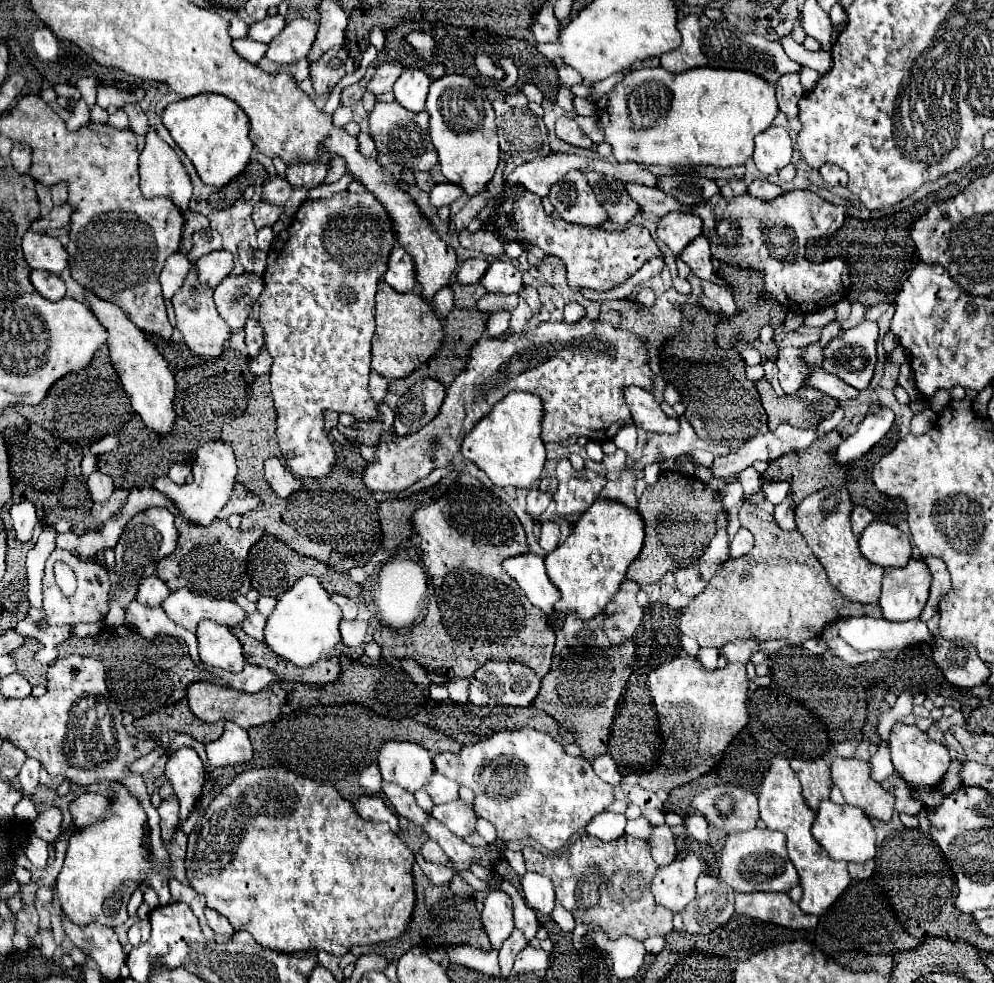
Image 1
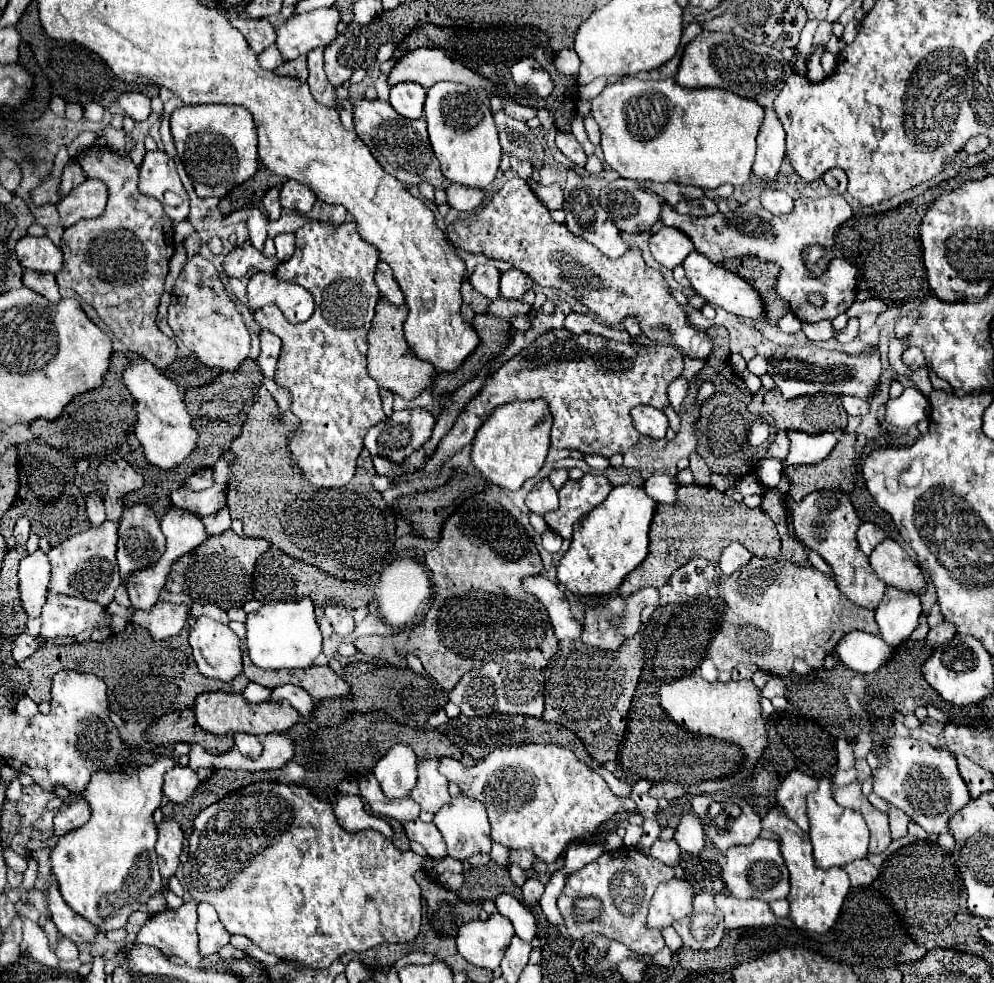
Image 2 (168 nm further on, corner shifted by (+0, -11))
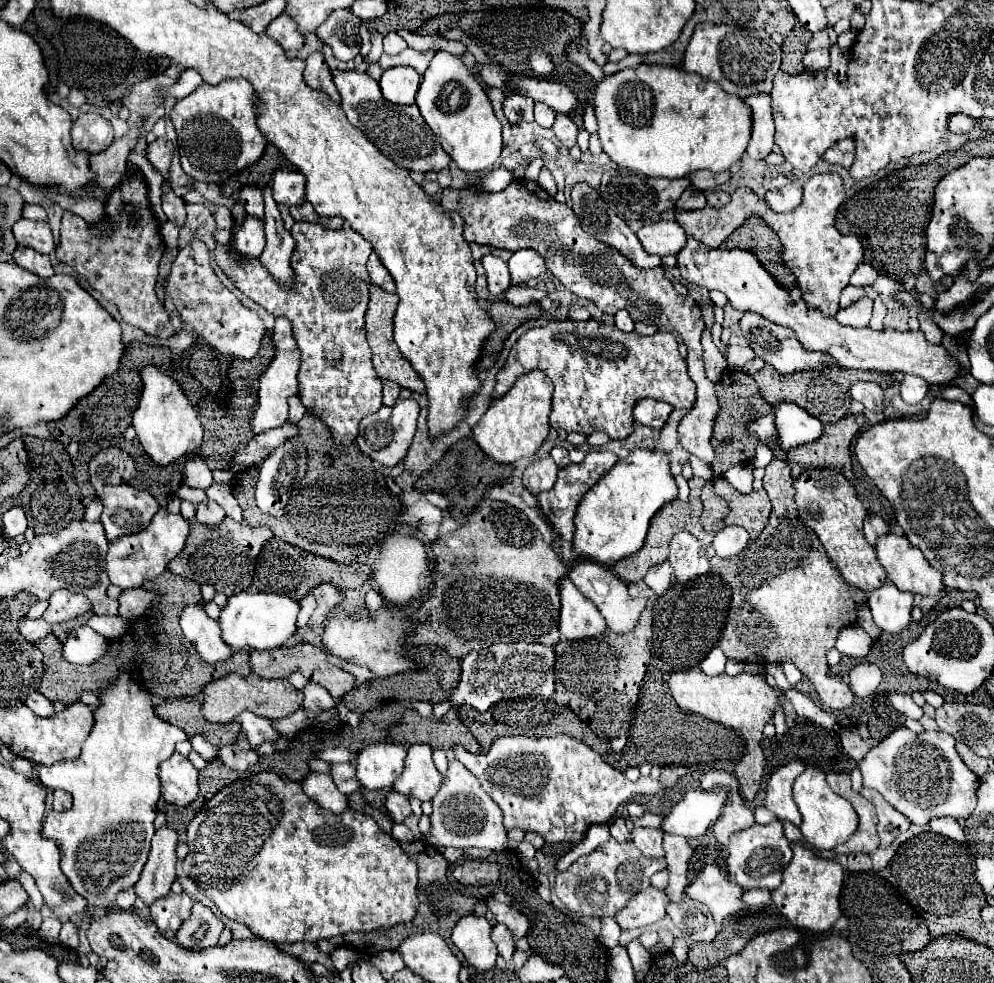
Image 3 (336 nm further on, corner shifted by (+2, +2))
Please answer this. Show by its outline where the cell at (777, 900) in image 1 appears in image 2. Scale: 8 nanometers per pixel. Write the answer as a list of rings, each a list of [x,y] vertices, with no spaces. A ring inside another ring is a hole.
[[[716,894],[716,906],[724,912],[726,928],[758,928],[780,924],[784,928],[796,928],[790,918],[778,918],[770,904],[764,900],[738,900],[728,894]]]

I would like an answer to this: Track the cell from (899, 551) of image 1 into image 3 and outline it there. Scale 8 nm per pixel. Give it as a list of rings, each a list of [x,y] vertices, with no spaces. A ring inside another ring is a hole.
[[[882,535],[876,543],[876,555],[888,579],[900,591],[934,597],[944,589],[942,573],[936,571],[906,537]]]

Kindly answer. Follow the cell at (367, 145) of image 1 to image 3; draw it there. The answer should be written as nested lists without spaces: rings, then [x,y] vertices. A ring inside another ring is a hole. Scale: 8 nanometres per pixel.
[[[312,53],[312,55],[306,59],[304,81],[306,81],[306,85],[310,85],[312,89],[324,91],[334,103],[340,103],[340,93],[338,93],[336,85],[332,83],[332,75],[330,75],[330,71],[328,71],[328,65],[324,63],[324,55],[322,55],[322,53]]]

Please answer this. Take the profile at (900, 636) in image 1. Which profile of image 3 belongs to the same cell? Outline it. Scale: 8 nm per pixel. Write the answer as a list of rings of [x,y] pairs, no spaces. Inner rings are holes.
[[[858,625],[844,627],[838,635],[838,641],[836,641],[836,649],[846,657],[862,659],[870,653],[870,647],[872,647],[870,635]]]

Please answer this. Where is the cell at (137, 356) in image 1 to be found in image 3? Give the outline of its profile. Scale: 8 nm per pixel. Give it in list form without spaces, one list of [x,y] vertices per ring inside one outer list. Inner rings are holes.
[[[144,367],[142,381],[144,381],[144,389],[140,395],[138,409],[132,415],[132,425],[148,457],[156,465],[166,467],[176,459],[198,451],[202,447],[202,435],[204,435],[202,425],[198,421],[192,403],[182,393],[180,385],[172,377],[164,375],[158,367]]]

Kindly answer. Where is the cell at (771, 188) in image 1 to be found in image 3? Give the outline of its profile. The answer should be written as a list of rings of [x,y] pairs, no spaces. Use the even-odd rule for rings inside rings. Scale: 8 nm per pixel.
[[[790,183],[776,191],[770,191],[766,195],[766,203],[776,213],[794,211],[794,207],[798,207],[802,203],[802,187],[798,183]]]

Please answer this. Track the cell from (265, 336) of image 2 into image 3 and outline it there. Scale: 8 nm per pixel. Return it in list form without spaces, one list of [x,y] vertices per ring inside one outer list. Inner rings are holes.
[[[278,317],[276,319],[276,327],[274,327],[274,343],[276,343],[276,355],[272,359],[272,363],[268,365],[268,369],[264,371],[264,375],[260,375],[260,391],[258,391],[258,409],[254,413],[252,419],[252,427],[254,433],[262,433],[268,431],[272,427],[280,427],[286,419],[288,419],[288,397],[298,393],[298,367],[300,367],[300,349],[294,341],[292,335],[292,325],[286,317]]]

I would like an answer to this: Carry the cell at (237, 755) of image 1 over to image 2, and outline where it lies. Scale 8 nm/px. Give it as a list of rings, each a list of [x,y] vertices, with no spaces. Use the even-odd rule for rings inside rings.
[[[236,732],[234,734],[234,748],[238,748],[242,752],[242,756],[256,760],[262,754],[262,742],[258,736],[252,734],[244,734],[244,732]]]

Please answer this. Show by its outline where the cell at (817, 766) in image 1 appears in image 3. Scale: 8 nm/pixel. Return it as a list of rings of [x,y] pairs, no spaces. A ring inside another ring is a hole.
[[[790,761],[788,765],[778,767],[766,785],[766,799],[764,807],[774,813],[778,819],[786,819],[796,827],[802,823],[802,815],[792,799],[792,785],[796,777],[804,771],[804,763]]]

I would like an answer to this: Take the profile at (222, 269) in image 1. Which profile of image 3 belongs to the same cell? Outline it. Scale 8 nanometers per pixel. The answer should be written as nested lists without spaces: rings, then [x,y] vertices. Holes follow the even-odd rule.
[[[248,215],[246,221],[242,223],[242,227],[236,233],[234,245],[236,245],[236,249],[240,253],[258,257],[264,251],[264,245],[266,245],[266,239],[264,239],[264,221]]]

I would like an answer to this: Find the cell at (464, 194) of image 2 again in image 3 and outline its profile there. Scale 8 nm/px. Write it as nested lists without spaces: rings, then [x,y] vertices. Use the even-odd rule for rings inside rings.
[[[496,167],[494,171],[488,173],[488,177],[484,177],[482,181],[478,181],[480,191],[502,191],[504,187],[508,187],[514,179],[518,179],[514,169],[506,169],[506,167]]]

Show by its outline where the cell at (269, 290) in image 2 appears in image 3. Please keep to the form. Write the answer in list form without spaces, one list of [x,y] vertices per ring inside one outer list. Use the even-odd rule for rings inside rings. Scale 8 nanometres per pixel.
[[[264,187],[264,201],[266,201],[266,249],[260,255],[262,265],[280,281],[286,283],[292,277],[290,269],[290,255],[294,251],[294,237],[290,235],[290,231],[284,229],[280,211],[276,201],[270,195],[270,187]]]

